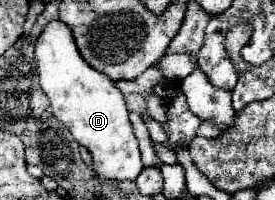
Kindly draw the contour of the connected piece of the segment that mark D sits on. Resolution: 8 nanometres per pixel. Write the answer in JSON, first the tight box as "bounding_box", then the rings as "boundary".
{"bounding_box":[36,20,144,182],"boundary":[[[54,20],[38,36],[36,62],[40,86],[52,102],[54,116],[72,132],[76,142],[92,154],[92,170],[100,182],[108,180],[136,180],[144,164],[140,160],[138,140],[128,118],[128,108],[122,92],[114,86],[106,74],[90,68],[82,62],[82,56],[74,44],[72,32],[66,30],[64,22]]]}

